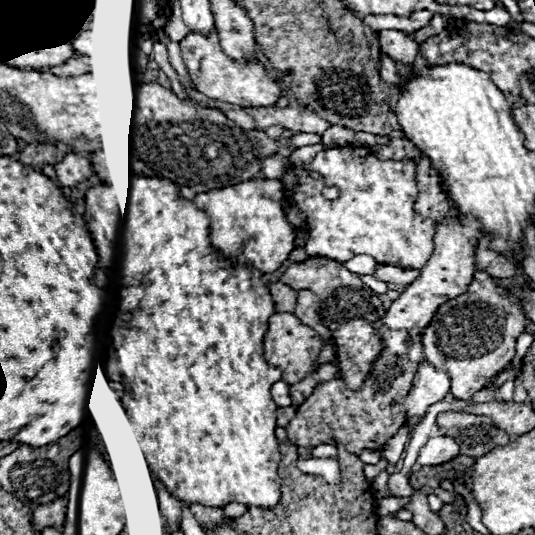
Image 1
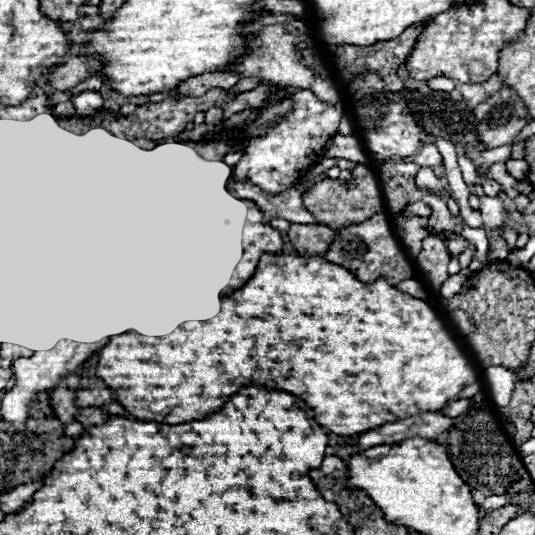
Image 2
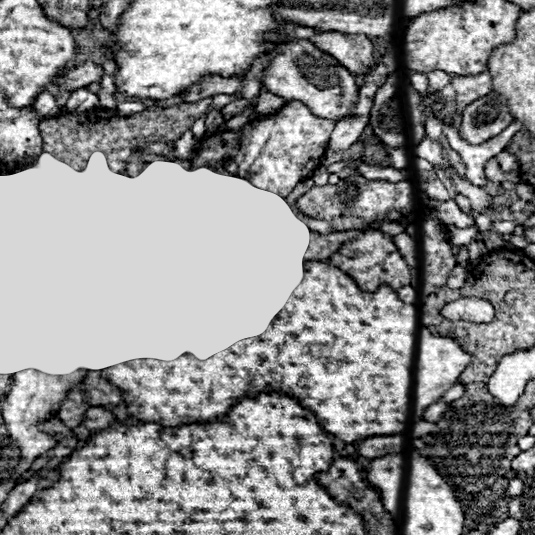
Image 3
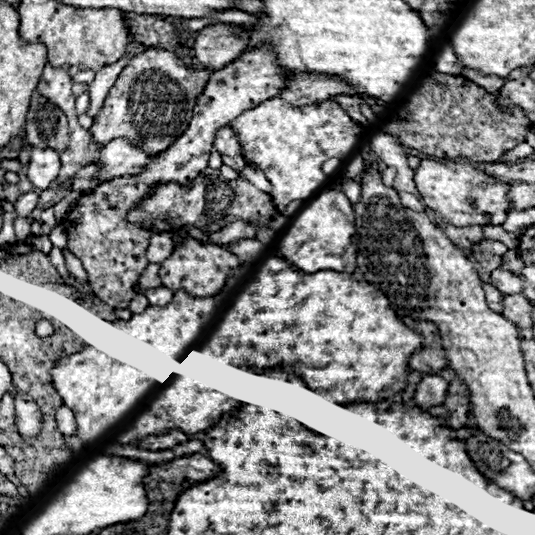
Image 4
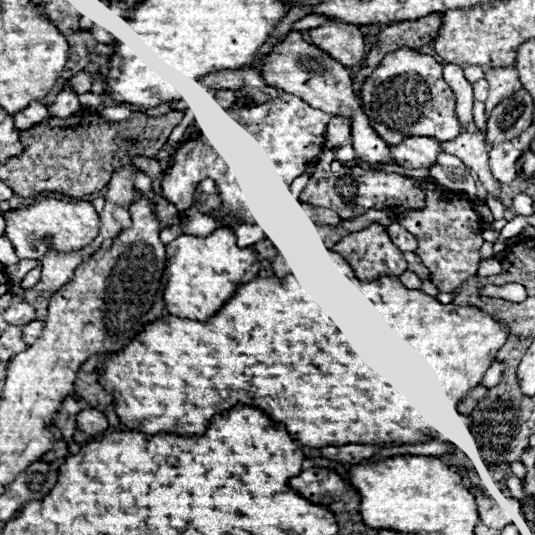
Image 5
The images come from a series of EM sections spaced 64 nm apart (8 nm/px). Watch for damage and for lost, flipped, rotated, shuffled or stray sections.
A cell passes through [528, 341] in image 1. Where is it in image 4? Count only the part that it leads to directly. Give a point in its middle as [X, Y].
[98, 89]

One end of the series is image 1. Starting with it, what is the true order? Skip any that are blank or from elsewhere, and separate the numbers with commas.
1, 4, 5, 3, 2

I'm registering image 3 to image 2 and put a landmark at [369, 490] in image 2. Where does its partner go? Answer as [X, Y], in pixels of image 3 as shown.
[379, 496]

